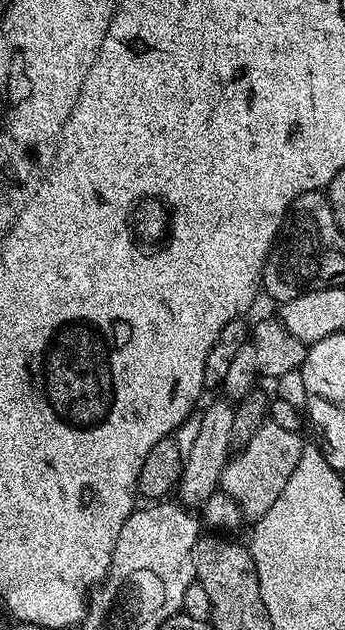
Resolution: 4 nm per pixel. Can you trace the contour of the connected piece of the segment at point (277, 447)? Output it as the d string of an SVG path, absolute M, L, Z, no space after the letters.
M266 419L259 431L255 431L249 441L238 448L241 450L230 456L221 472L219 489L235 501L241 509L242 518L256 519L271 511L271 503L279 499L279 491L283 491L287 479L291 479L291 471L295 471L299 464L303 444L301 436L300 432L292 433L279 427L279 423Z

